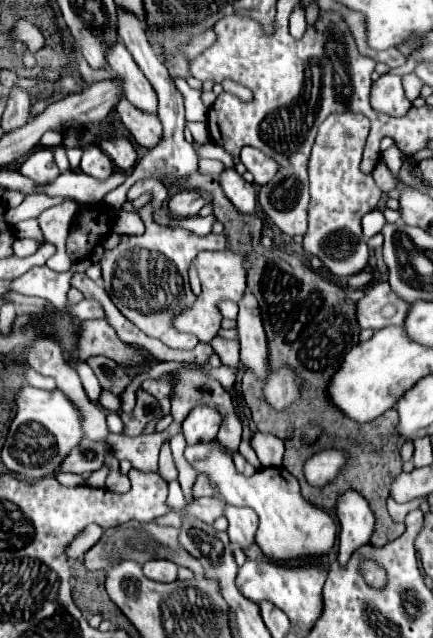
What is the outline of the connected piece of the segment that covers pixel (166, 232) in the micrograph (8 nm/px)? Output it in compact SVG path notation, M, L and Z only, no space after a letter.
M141 207L139 215L145 223L145 233L143 235L121 235L119 245L115 249L105 249L99 265L103 271L103 287L115 307L131 321L135 323L143 333L149 337L155 337L163 341L167 347L173 349L193 349L199 341L195 335L179 333L171 321L181 307L189 307L193 303L195 295L191 293L189 287L189 265L193 257L203 251L203 249L225 249L227 239L225 235L209 233L205 237L197 237L195 233L177 227L163 227L157 225L151 217L149 207Z

